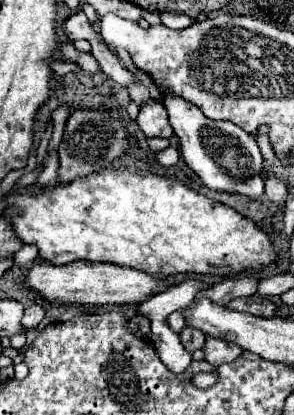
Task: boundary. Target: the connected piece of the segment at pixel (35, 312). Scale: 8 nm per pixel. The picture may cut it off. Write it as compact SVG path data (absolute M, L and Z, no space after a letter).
M40 305L26 307L24 309L24 317L22 317L22 329L26 329L26 331L34 329L42 321L42 317L44 317L44 309Z

